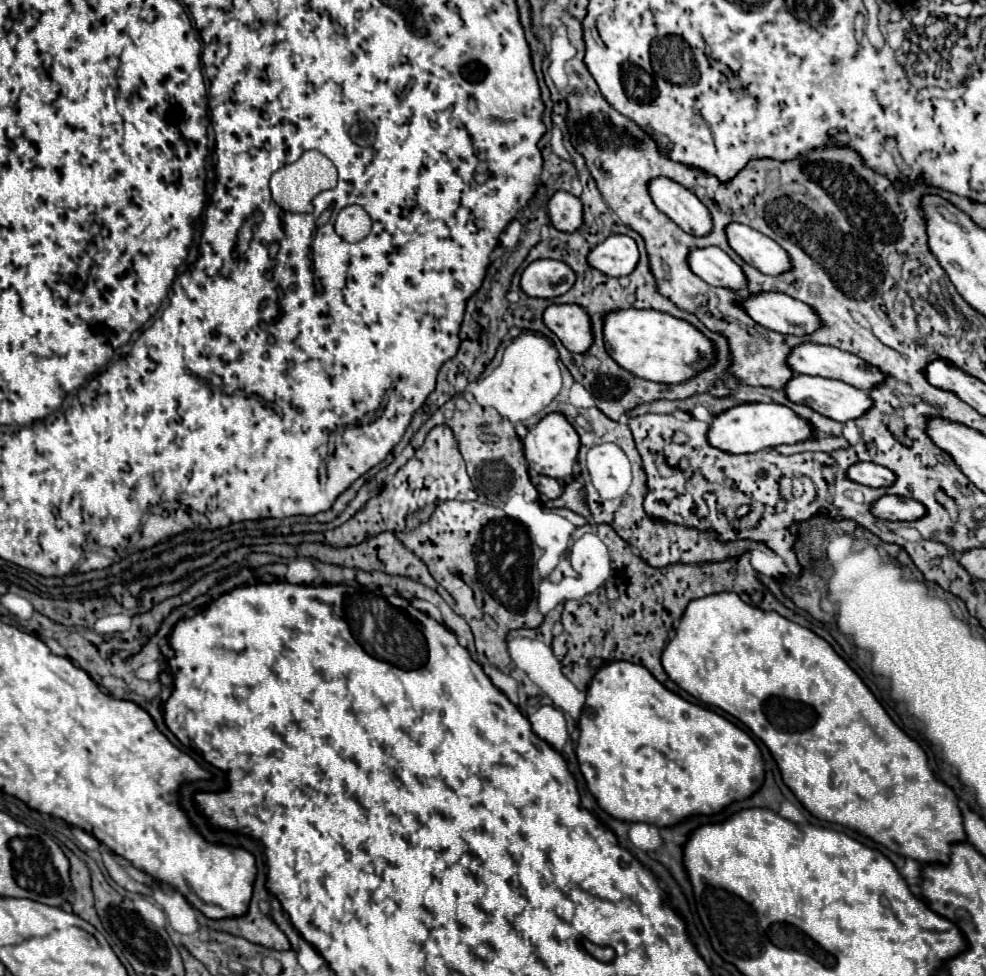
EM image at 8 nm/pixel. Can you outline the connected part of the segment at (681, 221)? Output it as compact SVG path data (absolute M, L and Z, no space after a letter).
M658 177L650 181L650 195L654 205L686 233L708 235L712 231L710 211L696 199L696 195L692 195L692 191L666 177Z

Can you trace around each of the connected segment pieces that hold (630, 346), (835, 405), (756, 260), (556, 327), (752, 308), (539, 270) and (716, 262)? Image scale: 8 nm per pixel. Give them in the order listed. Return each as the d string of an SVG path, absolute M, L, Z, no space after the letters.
M626 309L608 313L604 319L604 345L610 357L630 371L636 377L654 381L654 383L684 383L690 381L700 371L708 369L714 359L714 343L700 333L694 325L684 319L676 319L668 313L660 311L642 311L642 309Z
M796 375L788 387L786 387L786 393L788 393L788 399L794 401L794 403L802 403L802 405L808 405L812 407L816 413L820 415L826 415L834 421L840 421L840 423L846 423L846 421L852 421L852 419L858 419L862 417L868 407L872 407L872 397L870 393L862 391L862 389L856 389L848 383L840 383L840 381L834 381L834 379L820 379L820 377L810 377L810 375Z
M730 223L726 227L726 235L730 241L730 247L752 267L766 275L780 275L784 271L792 269L792 261L788 259L788 253L770 237L762 235L760 231Z
M550 305L544 323L572 353L584 353L592 345L592 323L580 305Z
M760 293L744 299L742 305L756 323L778 333L802 337L820 329L816 311L784 293Z
M540 259L524 269L520 285L530 297L552 299L564 295L574 281L576 273L566 263L556 259Z
M718 247L690 251L688 265L700 279L714 287L726 287L732 291L742 291L748 287L744 271Z

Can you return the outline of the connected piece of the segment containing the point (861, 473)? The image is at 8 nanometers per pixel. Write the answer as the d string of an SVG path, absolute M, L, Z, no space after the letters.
M856 463L848 469L848 477L868 487L890 487L896 481L896 475L892 471L876 463Z

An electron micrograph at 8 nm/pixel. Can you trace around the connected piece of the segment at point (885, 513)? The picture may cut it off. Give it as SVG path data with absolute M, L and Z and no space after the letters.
M884 495L872 505L872 513L886 521L916 521L926 515L926 507L916 499Z

